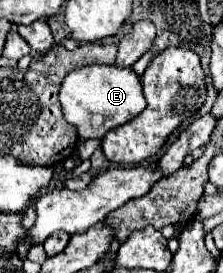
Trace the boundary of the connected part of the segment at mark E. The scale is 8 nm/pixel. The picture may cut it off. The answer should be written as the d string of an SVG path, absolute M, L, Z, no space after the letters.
M88 65L66 75L60 87L60 105L64 119L78 131L82 139L102 139L110 129L116 129L146 109L140 77L132 67Z

